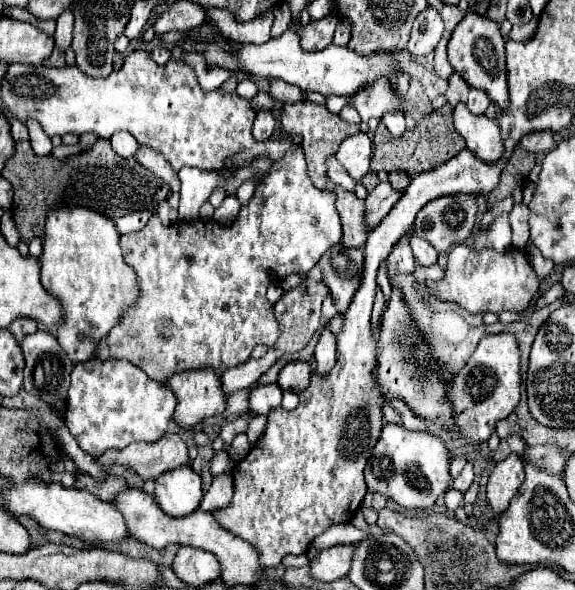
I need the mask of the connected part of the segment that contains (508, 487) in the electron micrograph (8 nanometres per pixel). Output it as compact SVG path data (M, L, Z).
M517 454L507 456L503 462L499 462L487 482L487 502L489 506L501 514L507 510L511 498L517 494L519 486L523 484L525 472L523 472L523 462Z

